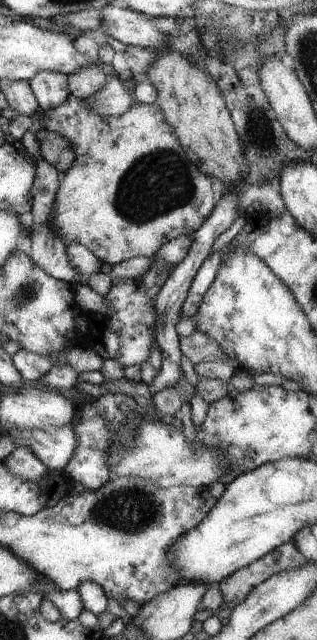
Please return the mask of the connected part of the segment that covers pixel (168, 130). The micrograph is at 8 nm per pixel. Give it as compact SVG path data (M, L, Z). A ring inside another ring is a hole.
M70 93L62 104L43 112L41 128L55 132L66 139L71 144L76 155L72 166L62 174L62 180L60 181L55 196L54 208L51 212L53 230L56 235L62 238L62 242L67 248L72 242L82 244L82 246L88 248L96 258L99 258L106 268L137 256L153 257L162 244L166 244L166 242L170 242L170 240L174 240L174 238L178 238L179 236L187 236L190 238L191 234L196 232L196 230L205 223L205 220L210 216L211 210L214 208L215 203L211 187L211 178L207 177L203 172L200 172L198 167L188 158L185 149L180 146L177 136L173 133L172 127L165 121L162 110L154 103L148 104L137 101L136 103L132 103L131 107L122 114L103 117L98 116L89 108L86 108L83 105L83 100L76 98Z

